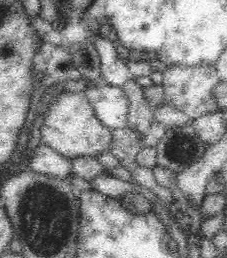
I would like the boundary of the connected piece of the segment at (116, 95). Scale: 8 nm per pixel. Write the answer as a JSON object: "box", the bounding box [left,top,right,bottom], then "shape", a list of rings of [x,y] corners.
{"box":[82,84,129,130],"shape":[[[102,84],[88,86],[82,93],[92,105],[96,117],[109,130],[127,125],[129,100],[122,88]]]}

